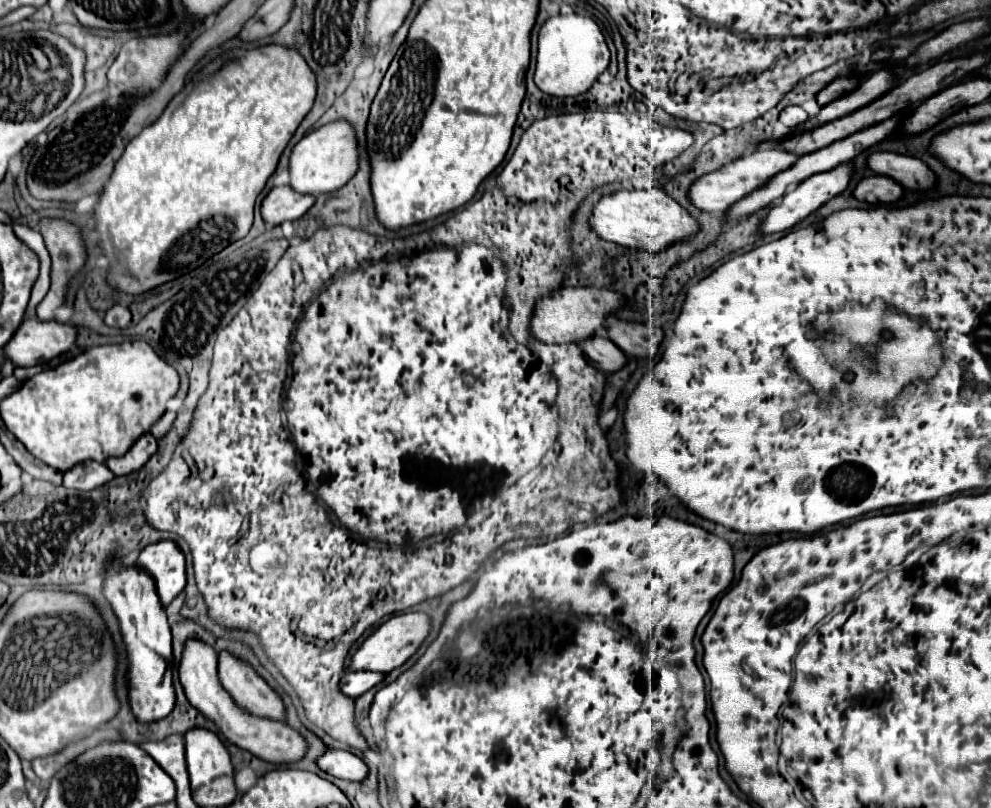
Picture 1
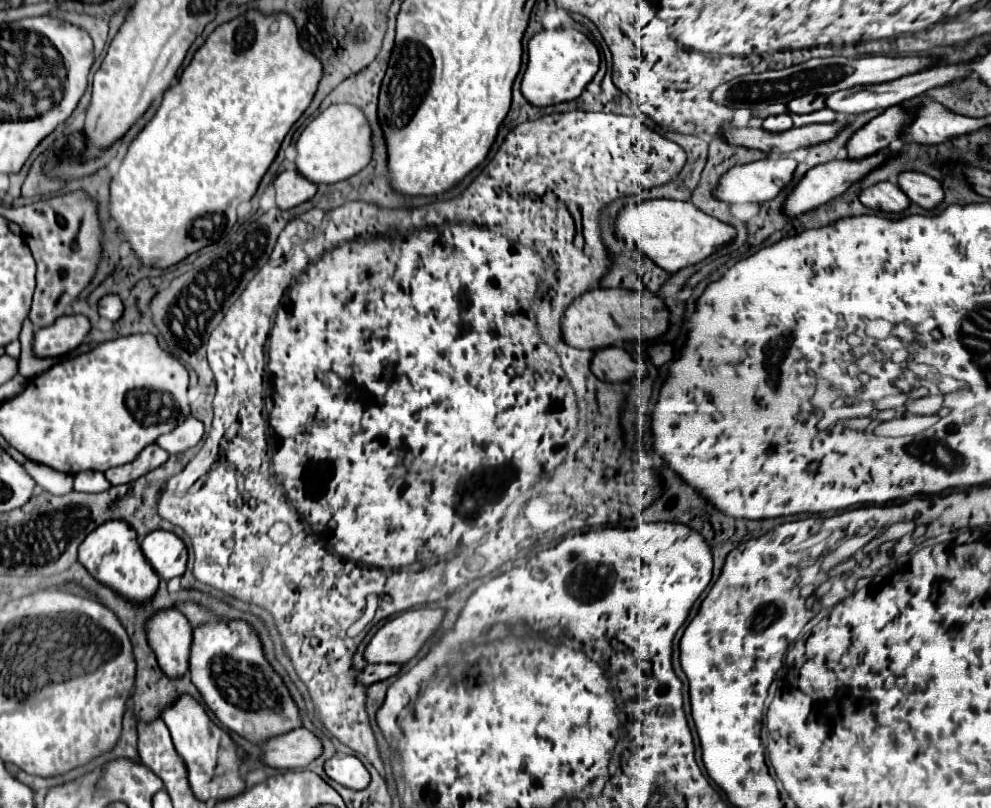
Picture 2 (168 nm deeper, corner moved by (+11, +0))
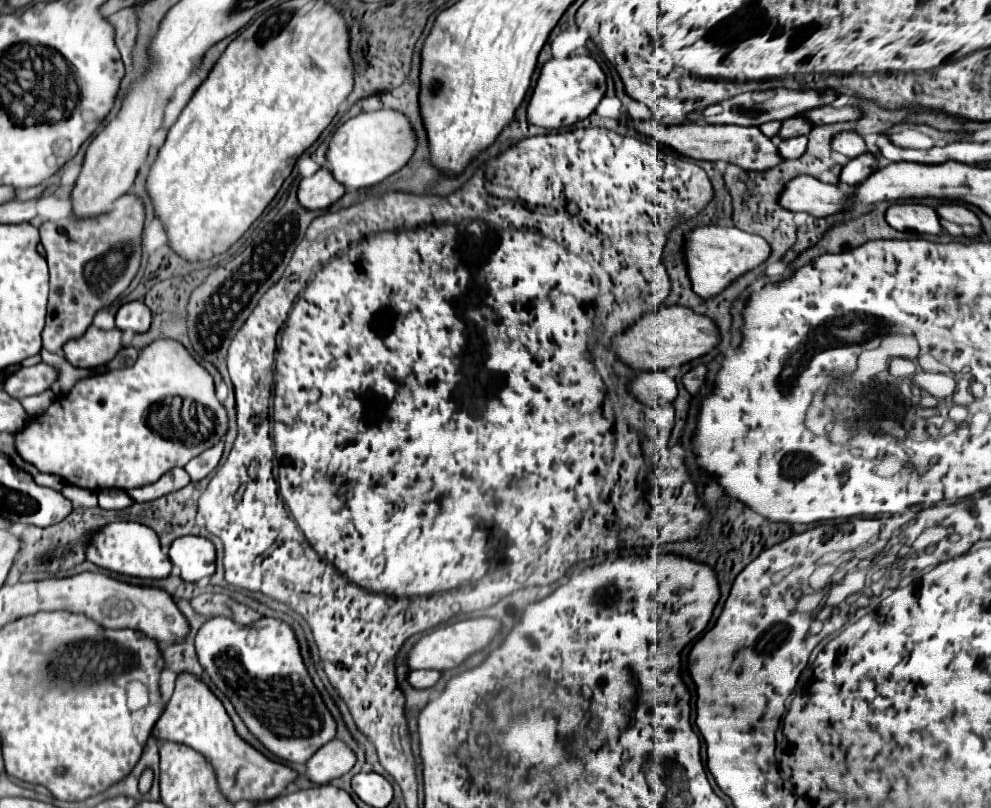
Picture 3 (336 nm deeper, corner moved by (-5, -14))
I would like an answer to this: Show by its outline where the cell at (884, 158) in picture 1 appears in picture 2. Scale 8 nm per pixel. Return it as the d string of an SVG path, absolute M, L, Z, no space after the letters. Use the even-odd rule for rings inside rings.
M916 171L902 173L898 179L898 185L910 197L910 201L914 201L916 205L920 205L926 211L934 209L944 199L944 191L942 191L940 183L924 173L916 173Z

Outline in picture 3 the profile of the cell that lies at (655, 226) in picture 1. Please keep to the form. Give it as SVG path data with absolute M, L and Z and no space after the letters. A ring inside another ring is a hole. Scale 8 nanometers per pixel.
M706 223L690 229L684 237L684 263L692 283L692 291L702 299L718 295L730 281L742 273L754 269L770 255L770 245L758 237L744 233L736 227L720 227L716 223Z

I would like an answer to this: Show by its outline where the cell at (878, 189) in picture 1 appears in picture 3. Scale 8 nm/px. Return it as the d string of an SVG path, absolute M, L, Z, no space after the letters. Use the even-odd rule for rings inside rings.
M896 203L886 211L886 223L896 231L916 231L938 235L942 231L932 207L920 203Z

